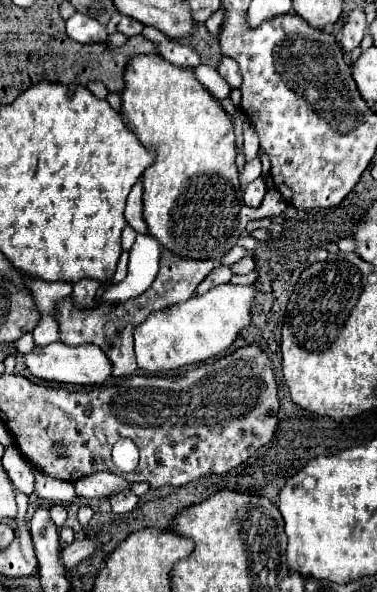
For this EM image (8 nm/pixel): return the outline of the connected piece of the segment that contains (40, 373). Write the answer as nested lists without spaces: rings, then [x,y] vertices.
[[[53,342],[47,346],[35,346],[27,356],[25,364],[33,376],[49,382],[65,382],[65,384],[105,384],[113,378],[113,366],[109,358],[95,344],[67,346],[63,342]]]

